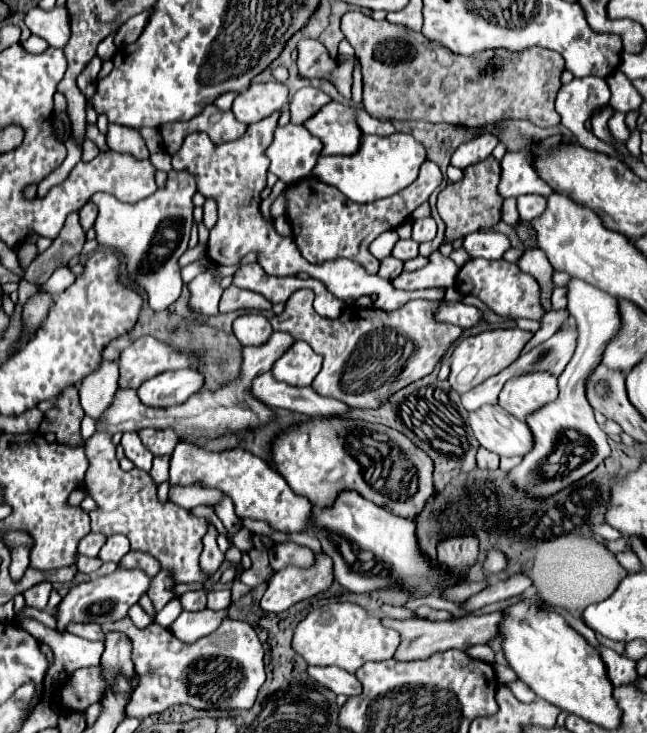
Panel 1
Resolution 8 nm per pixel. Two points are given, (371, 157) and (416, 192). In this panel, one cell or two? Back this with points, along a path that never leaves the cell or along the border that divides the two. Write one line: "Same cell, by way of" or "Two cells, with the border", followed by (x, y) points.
Two cells, with the border (365, 203), (372, 203), (379, 199), (390, 197), (411, 185), (418, 177), (420, 166), (426, 161), (426, 158)

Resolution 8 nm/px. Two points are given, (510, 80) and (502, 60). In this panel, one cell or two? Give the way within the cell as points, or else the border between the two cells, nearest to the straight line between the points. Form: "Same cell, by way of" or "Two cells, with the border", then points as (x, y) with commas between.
Same cell, by way of (510, 69)

